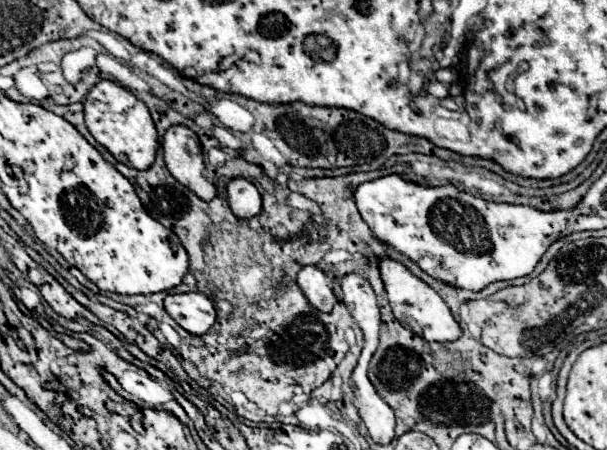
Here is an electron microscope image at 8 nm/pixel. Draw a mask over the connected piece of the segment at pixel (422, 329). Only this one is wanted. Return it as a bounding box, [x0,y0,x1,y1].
[379,259,461,343]

